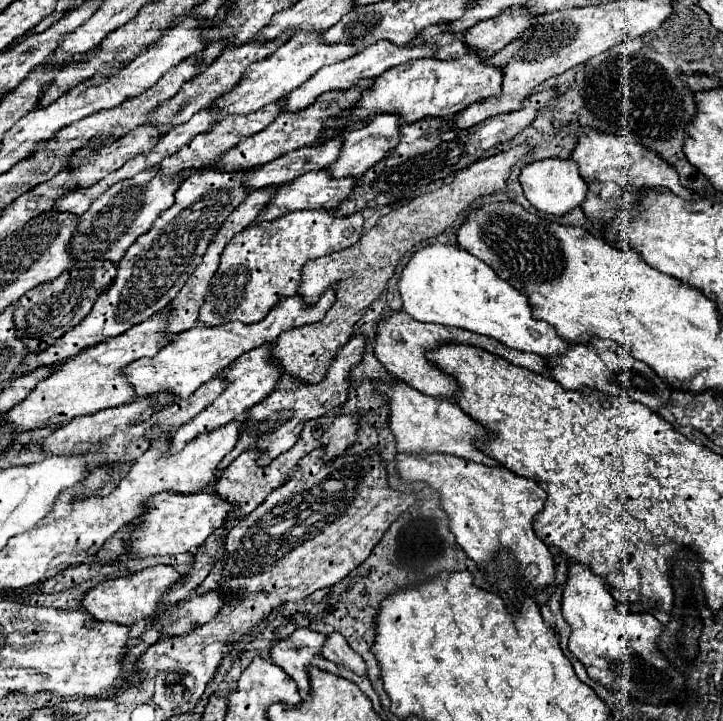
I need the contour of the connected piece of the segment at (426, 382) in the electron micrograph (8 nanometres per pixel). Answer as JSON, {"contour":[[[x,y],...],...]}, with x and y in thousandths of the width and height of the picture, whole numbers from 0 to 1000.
{"contour":[[[545,433],[542,438],[537,438],[534,444],[523,447],[523,458],[520,458],[520,477],[517,477],[517,494],[523,497],[523,502],[548,524],[553,524],[556,530],[562,530],[564,535],[600,549],[600,552],[625,552],[625,546],[633,541],[631,530],[625,521],[617,521],[614,516],[603,513],[586,494],[589,485],[600,485],[611,477],[622,477],[622,474],[642,474],[642,477],[656,477],[661,483],[669,483],[680,491],[689,491],[692,497],[700,497],[705,505],[739,513],[741,519],[758,521],[758,508],[752,502],[750,494],[744,491],[730,491],[730,488],[716,488],[711,483],[700,483],[697,477],[689,477],[689,472],[678,469],[678,466],[661,466],[656,460],[645,460],[639,455],[625,455],[625,452],[611,452],[611,449],[586,449],[578,447],[573,441],[567,441],[562,433]]]}

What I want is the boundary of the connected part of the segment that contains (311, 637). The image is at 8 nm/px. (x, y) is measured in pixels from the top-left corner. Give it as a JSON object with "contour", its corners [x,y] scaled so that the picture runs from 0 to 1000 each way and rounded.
{"contour":[[[409,871],[398,885],[382,890],[373,902],[376,918],[412,949],[418,968],[423,968],[429,957],[423,932],[432,924],[432,913],[443,907],[448,888],[448,879],[432,877],[426,871]]]}

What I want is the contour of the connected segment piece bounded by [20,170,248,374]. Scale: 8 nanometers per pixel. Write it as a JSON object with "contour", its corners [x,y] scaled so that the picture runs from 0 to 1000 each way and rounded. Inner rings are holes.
{"contour":[[[271,239],[257,247],[246,264],[241,283],[219,300],[207,322],[188,330],[188,336],[174,347],[172,358],[163,363],[163,380],[158,391],[136,411],[124,436],[77,472],[69,483],[58,488],[39,491],[30,502],[30,519],[41,519],[55,508],[86,505],[113,485],[138,477],[147,469],[166,466],[183,452],[210,441],[216,433],[227,430],[235,416],[252,402],[263,377],[277,366],[299,316],[324,294],[324,288],[343,272],[335,266],[335,244],[340,239]]]}

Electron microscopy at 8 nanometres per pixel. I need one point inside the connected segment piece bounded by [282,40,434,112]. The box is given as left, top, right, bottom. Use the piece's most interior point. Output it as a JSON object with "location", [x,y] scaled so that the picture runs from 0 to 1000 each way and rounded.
{"location":[512,87]}

